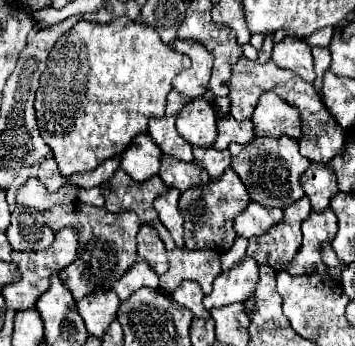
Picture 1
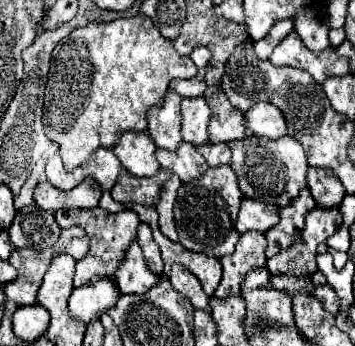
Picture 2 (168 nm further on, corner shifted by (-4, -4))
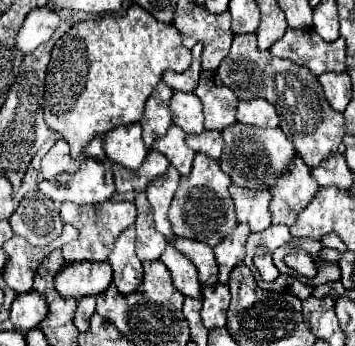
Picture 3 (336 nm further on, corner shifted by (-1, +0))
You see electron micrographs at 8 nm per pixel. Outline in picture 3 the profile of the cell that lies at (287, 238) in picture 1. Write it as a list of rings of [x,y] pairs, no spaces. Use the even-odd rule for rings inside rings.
[[[294,157],[292,165],[288,165],[288,173],[282,173],[270,191],[272,223],[284,223],[290,227],[296,221],[296,213],[310,203],[318,189],[316,179],[310,175],[310,167],[304,165],[300,157]]]

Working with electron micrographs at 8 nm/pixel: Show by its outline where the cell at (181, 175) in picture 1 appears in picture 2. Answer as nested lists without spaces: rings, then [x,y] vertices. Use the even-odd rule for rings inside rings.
[[[181,143],[177,151],[157,149],[155,157],[157,157],[161,169],[171,169],[171,173],[179,175],[179,179],[183,183],[189,183],[207,171],[205,159],[199,155],[195,145],[191,145],[191,143]]]

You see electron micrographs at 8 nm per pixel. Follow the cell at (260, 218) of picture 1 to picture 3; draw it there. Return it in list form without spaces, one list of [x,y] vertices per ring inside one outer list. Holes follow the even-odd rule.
[[[230,185],[228,191],[236,207],[238,223],[246,223],[250,231],[264,231],[270,225],[270,193],[266,189],[244,189]]]

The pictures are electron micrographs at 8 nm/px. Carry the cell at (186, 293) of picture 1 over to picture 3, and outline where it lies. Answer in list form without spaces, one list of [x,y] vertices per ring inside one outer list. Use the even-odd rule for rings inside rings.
[[[172,237],[168,241],[168,247],[164,251],[164,255],[160,257],[164,261],[164,265],[168,267],[170,275],[172,275],[172,283],[174,287],[186,295],[186,297],[194,297],[194,299],[200,299],[202,297],[202,291],[200,291],[200,283],[198,283],[198,275],[196,275],[196,267],[194,263],[184,257],[184,253],[180,253],[176,247],[174,247],[174,241],[176,237]]]

